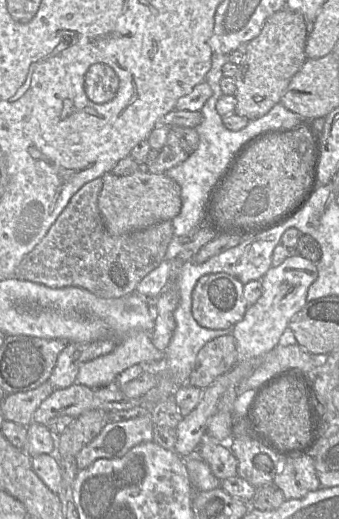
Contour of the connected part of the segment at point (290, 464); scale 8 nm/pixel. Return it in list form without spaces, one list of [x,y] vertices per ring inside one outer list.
[[[310,455],[283,459],[273,484],[284,494],[285,500],[301,499],[321,488],[315,469],[315,458]]]

